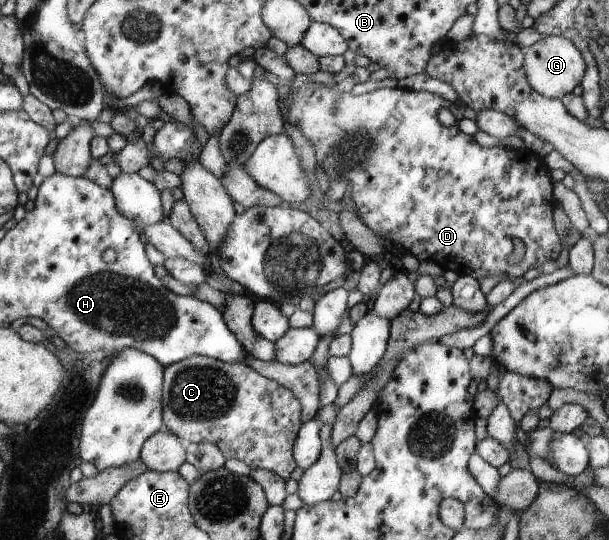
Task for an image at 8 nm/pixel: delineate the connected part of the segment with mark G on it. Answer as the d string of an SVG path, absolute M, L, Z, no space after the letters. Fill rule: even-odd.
M545 36L531 46L522 48L525 52L525 69L530 84L535 90L546 97L563 98L581 84L586 76L587 64L583 52L572 40L562 36Z

